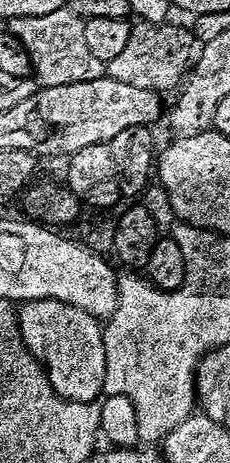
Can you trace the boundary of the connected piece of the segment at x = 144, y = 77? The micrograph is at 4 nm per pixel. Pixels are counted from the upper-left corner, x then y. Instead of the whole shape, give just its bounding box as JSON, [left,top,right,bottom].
[106,21,196,92]

